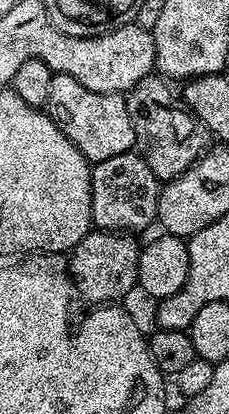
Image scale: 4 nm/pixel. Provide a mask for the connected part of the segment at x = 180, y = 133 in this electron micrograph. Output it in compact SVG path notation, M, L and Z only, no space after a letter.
M152 74L135 84L125 95L127 113L131 113L131 125L137 138L136 150L147 161L158 181L177 179L203 154L203 147L189 143L195 128L193 115L178 96L177 99L173 96L168 85L164 78Z

